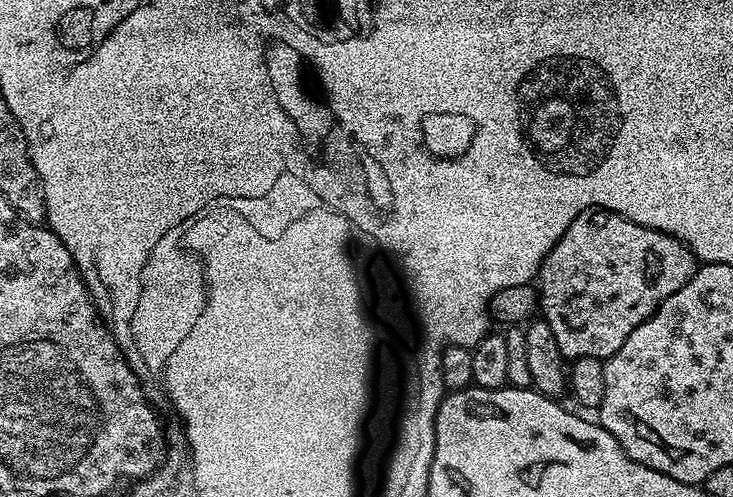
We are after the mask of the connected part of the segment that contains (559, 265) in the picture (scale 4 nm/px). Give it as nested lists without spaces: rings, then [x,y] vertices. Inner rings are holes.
[[[587,208],[570,222],[566,234],[558,238],[542,262],[538,273],[538,312],[550,326],[565,361],[594,358],[603,362],[630,338],[630,330],[642,326],[662,301],[690,282],[697,267],[698,261],[691,250],[665,232],[638,226],[604,208]]]

